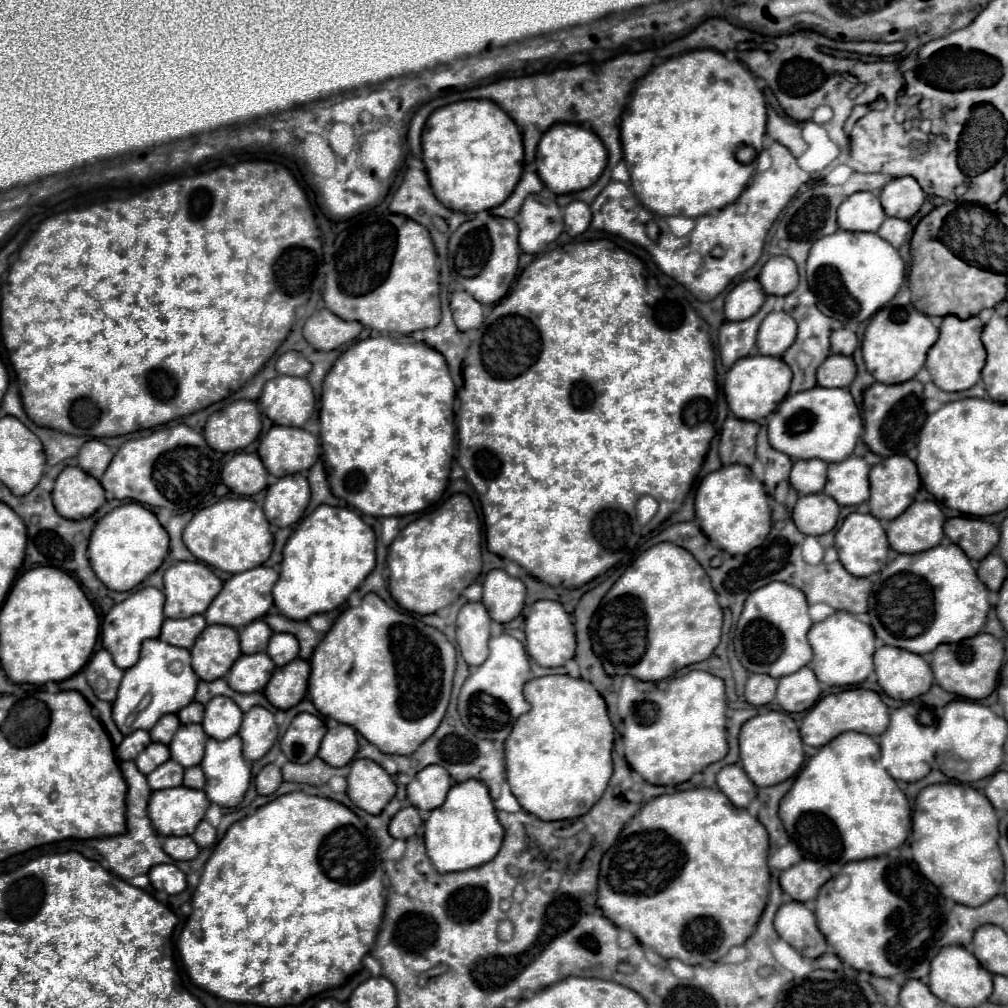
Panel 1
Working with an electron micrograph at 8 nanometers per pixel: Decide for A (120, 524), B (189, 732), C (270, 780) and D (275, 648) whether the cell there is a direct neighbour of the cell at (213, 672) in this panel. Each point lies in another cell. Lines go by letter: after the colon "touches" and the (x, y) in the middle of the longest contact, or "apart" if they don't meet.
A: apart
B: apart
C: apart
D: apart

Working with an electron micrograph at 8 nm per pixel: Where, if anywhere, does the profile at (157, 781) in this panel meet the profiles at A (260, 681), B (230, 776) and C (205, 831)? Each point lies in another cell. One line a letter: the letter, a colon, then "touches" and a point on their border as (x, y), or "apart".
A: apart
B: apart
C: apart

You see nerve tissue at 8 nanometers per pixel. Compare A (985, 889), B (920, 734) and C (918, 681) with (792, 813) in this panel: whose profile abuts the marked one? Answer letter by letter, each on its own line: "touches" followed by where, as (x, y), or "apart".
A: touches (911, 822)
B: touches (883, 766)
C: apart

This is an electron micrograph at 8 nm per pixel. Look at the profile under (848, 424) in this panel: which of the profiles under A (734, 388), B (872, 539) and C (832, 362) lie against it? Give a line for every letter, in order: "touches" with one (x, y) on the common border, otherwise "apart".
A: touches (777, 407)
B: apart
C: touches (831, 387)

